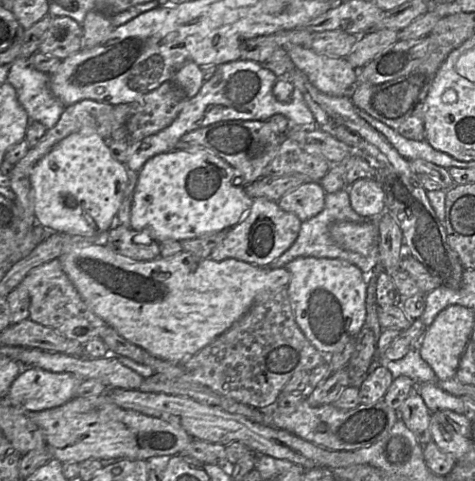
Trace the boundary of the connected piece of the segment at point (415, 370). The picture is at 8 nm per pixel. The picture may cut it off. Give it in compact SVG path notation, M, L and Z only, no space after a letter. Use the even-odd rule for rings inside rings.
M422 334L410 351L401 359L391 361L381 357L381 366L385 366L392 374L393 379L404 375L415 384L435 382L437 380L433 369L420 356L420 348L425 334Z

